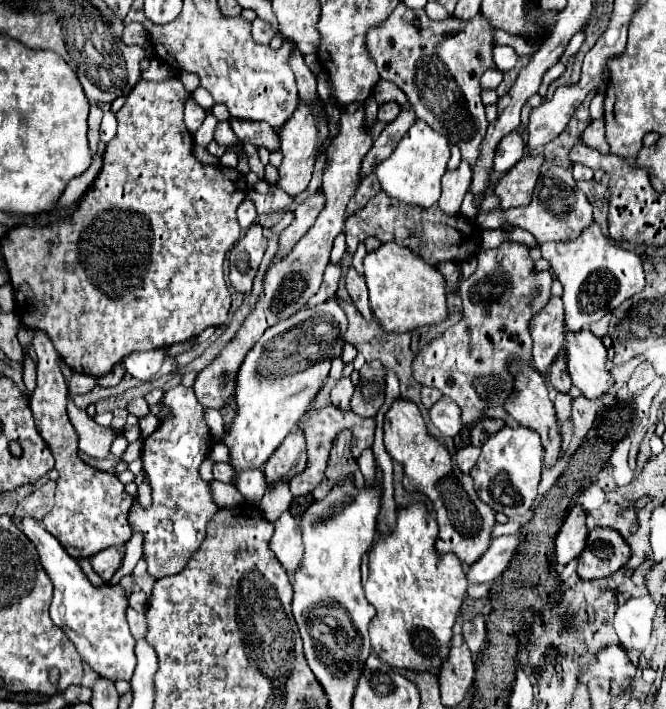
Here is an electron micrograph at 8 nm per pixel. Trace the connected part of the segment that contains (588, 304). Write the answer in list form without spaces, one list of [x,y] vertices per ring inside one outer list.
[[[591,223],[577,239],[569,243],[545,243],[541,245],[543,259],[551,263],[553,275],[563,285],[565,303],[565,327],[567,331],[587,329],[591,323],[599,321],[625,299],[641,293],[645,287],[641,259],[627,249],[621,249],[611,239],[603,237],[597,223]]]

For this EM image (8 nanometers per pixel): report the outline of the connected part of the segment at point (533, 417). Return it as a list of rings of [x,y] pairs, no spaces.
[[[513,363],[513,375],[515,375],[517,395],[513,395],[513,399],[509,399],[509,403],[505,403],[505,409],[519,425],[541,435],[543,449],[545,449],[543,465],[545,465],[545,469],[553,469],[559,459],[559,453],[561,453],[561,433],[559,433],[553,403],[547,397],[547,381],[541,379],[541,375],[533,367],[521,367],[519,363]]]

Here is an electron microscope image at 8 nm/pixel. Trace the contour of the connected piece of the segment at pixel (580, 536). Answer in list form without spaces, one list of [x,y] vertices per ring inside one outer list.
[[[575,505],[569,515],[565,517],[561,531],[555,539],[555,561],[557,565],[567,565],[569,561],[577,559],[587,543],[587,513],[583,505]]]

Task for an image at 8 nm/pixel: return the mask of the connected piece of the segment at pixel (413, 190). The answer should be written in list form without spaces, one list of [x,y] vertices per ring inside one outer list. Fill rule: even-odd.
[[[417,119],[413,127],[407,131],[407,135],[399,141],[393,155],[375,167],[375,175],[381,183],[381,189],[391,197],[403,203],[431,207],[433,203],[439,201],[441,195],[439,181],[447,171],[447,161],[449,161],[449,141],[437,131],[433,131],[425,121]]]

